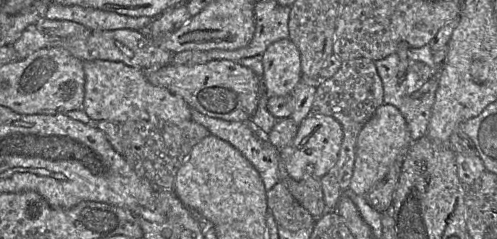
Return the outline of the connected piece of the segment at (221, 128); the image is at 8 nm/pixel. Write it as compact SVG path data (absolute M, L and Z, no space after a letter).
M191 110L191 119L236 148L258 171L266 191L280 182L279 151L252 121L226 121Z

